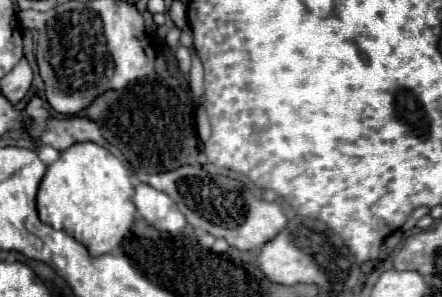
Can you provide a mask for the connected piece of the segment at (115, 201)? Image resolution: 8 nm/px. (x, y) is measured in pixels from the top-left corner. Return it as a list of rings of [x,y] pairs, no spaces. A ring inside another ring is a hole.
[[[76,143],[74,147],[62,151],[60,159],[48,167],[38,189],[38,215],[44,223],[72,235],[76,241],[86,245],[92,257],[100,257],[112,253],[130,231],[136,217],[132,197],[134,197],[132,173],[112,151],[96,143]]]

